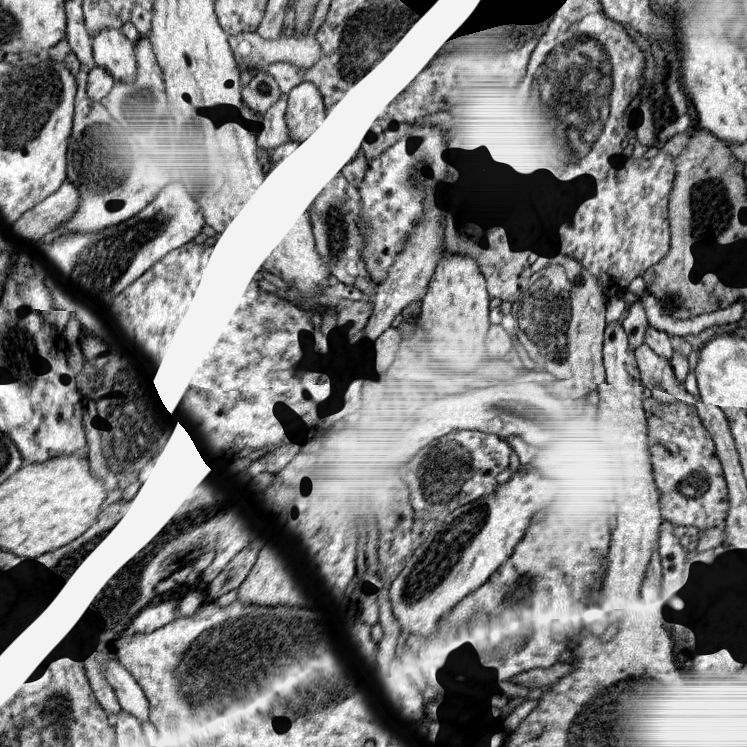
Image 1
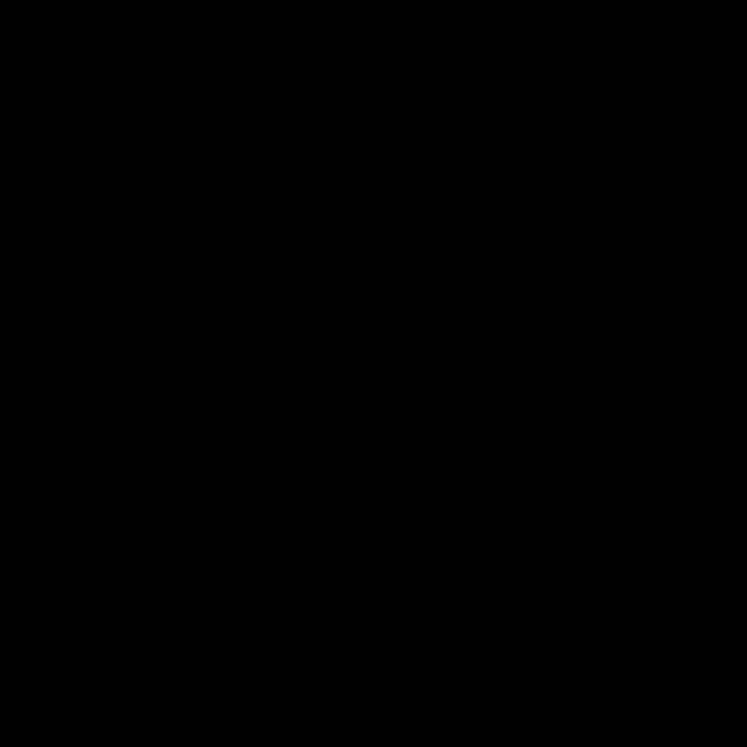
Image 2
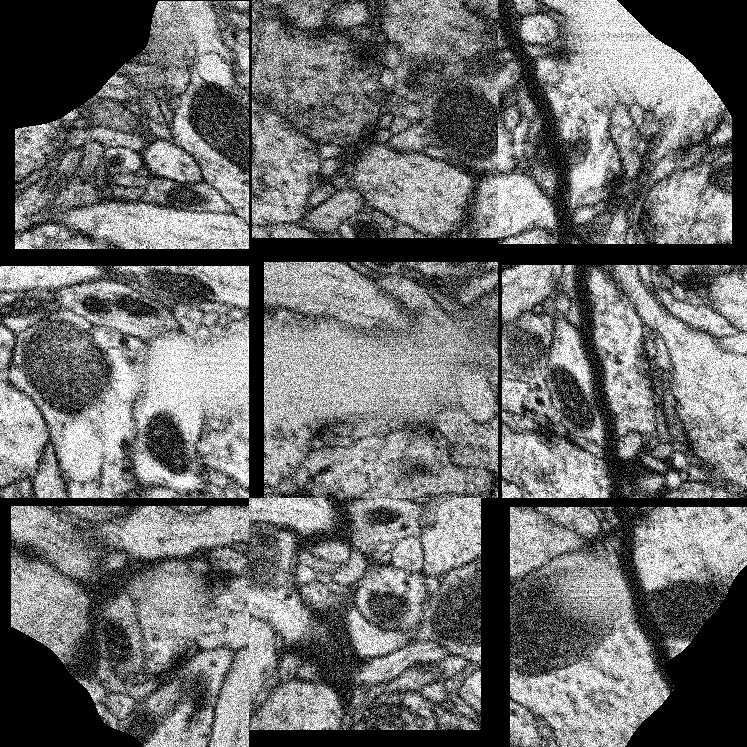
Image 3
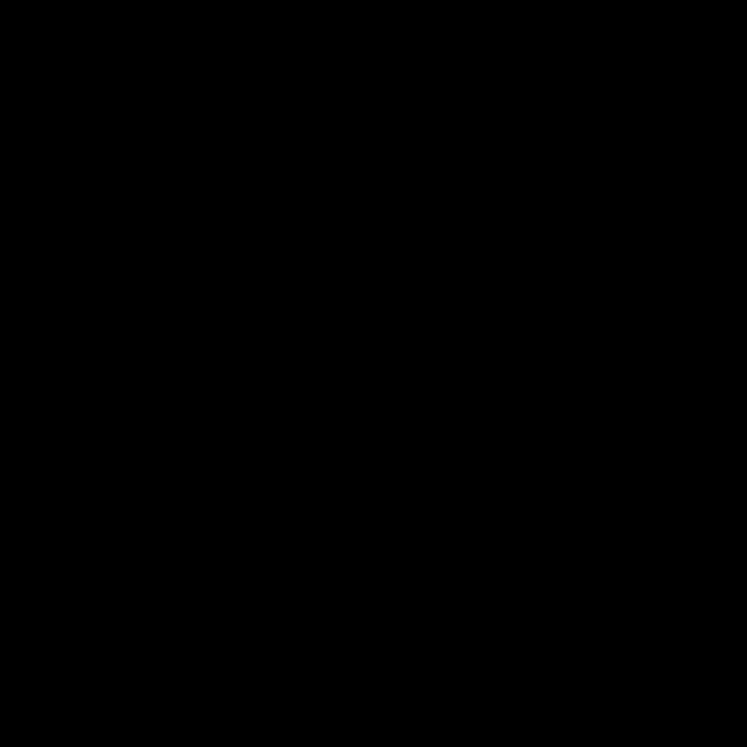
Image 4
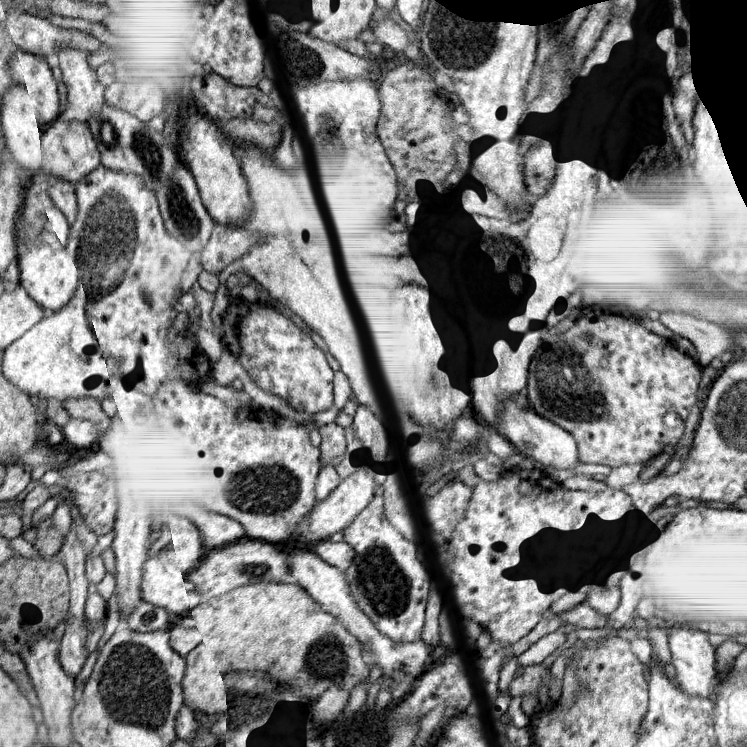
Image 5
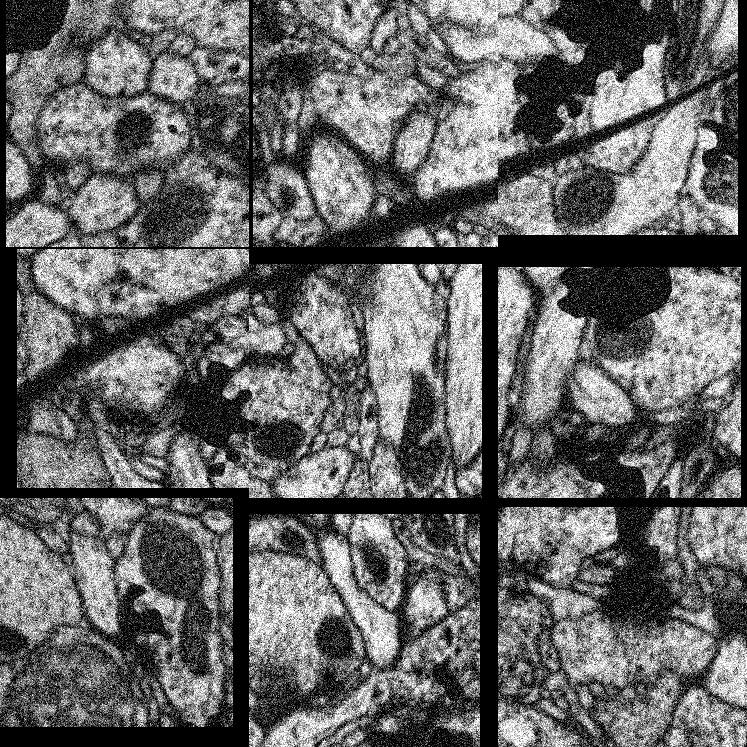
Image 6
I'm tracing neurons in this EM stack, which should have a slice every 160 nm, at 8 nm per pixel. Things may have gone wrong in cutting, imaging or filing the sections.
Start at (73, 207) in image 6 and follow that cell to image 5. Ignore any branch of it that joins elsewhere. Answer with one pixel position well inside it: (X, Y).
(49, 272)

